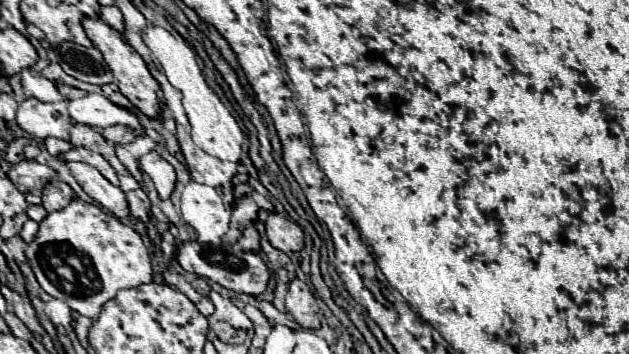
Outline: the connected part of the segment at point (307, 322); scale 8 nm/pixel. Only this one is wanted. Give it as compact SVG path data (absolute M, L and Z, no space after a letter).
M300 279L290 281L286 295L286 311L288 315L304 329L320 329L322 315L316 303L316 297L308 289L308 285Z

